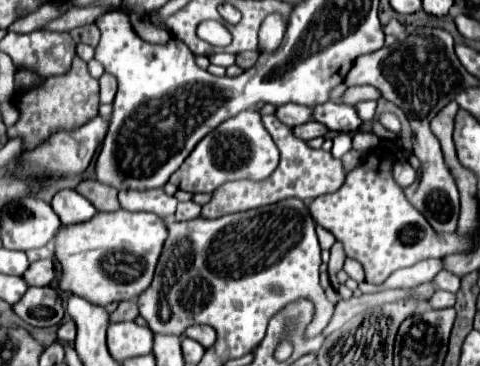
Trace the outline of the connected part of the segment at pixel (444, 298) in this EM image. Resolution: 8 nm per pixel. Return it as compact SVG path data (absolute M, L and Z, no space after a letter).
M437 290L437 292L433 294L433 300L429 300L429 306L435 308L435 310L439 310L439 308L449 308L449 306L453 306L453 304L455 304L455 294L445 292L445 290Z

